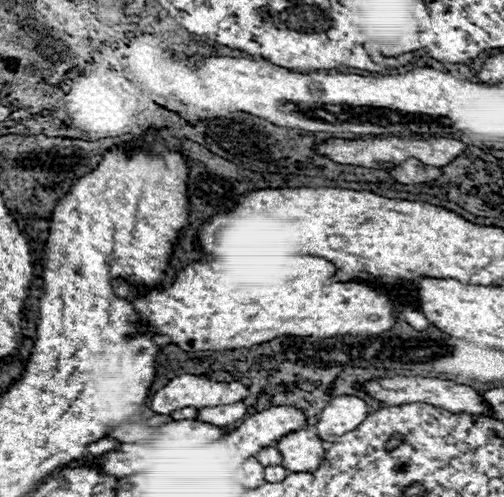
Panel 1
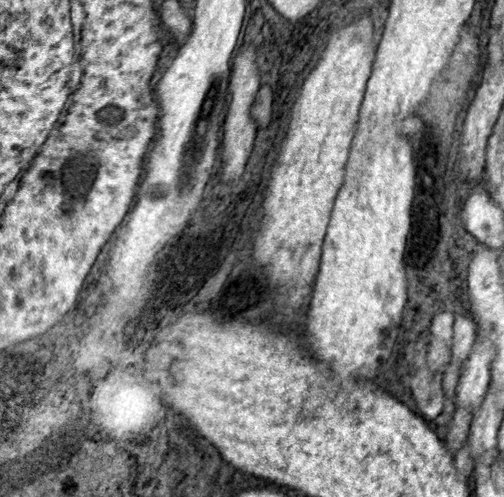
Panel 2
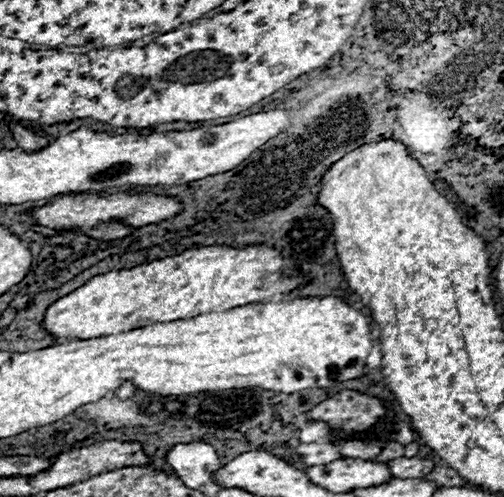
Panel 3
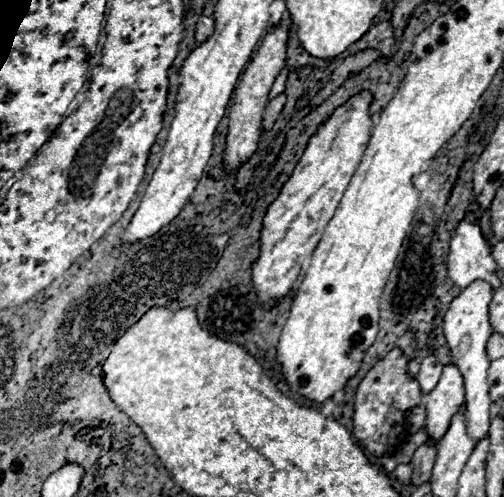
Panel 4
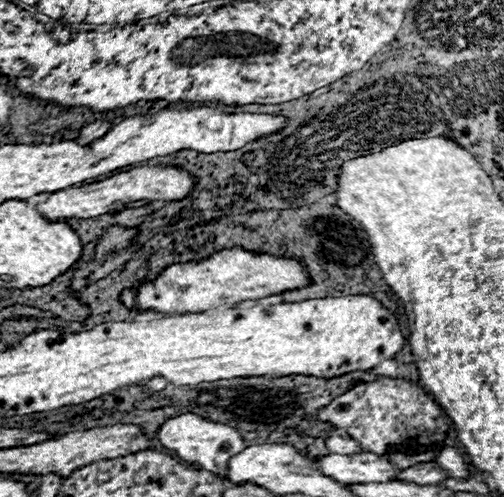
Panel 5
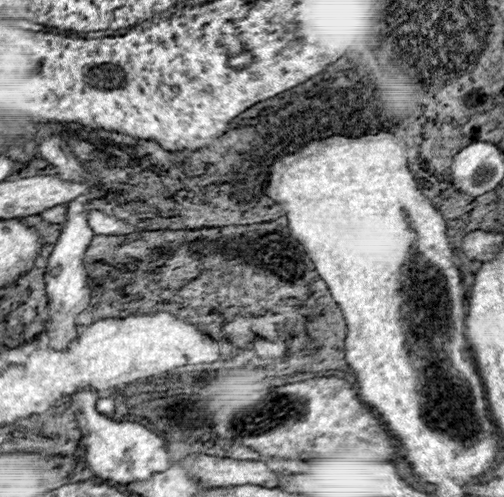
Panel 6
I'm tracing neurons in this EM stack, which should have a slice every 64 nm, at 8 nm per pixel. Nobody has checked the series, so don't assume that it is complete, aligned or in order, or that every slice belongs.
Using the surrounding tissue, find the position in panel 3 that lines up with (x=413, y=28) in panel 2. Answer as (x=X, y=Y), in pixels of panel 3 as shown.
(x=32, y=378)

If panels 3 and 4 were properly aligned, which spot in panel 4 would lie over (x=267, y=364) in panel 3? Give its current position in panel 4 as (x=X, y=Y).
(x=355, y=309)

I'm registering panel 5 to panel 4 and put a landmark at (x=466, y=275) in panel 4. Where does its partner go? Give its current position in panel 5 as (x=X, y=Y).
(x=233, y=447)

